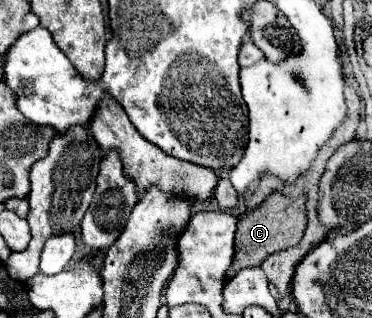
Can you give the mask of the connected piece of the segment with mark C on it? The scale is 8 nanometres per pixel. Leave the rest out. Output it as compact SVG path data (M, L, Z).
M271 192L257 208L247 210L237 224L235 234L235 260L231 264L229 276L237 274L243 268L259 266L267 256L273 252L291 248L299 244L303 238L303 232L307 228L307 208L305 208L307 196L287 196L283 192Z

